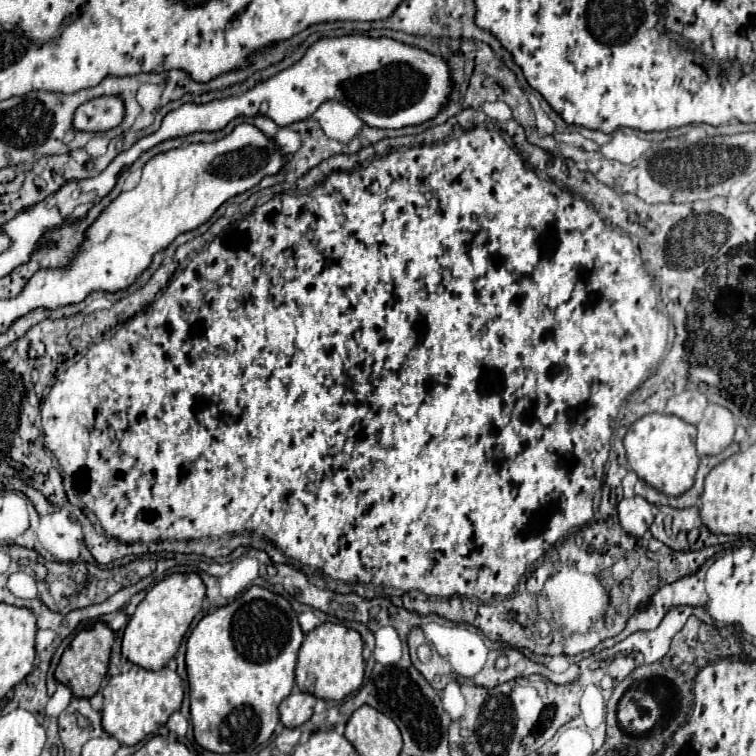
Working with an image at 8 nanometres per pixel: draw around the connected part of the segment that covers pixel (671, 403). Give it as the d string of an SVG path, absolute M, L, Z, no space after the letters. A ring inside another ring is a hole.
M687 389L679 395L673 395L669 401L667 401L667 407L665 407L665 413L671 413L671 415L677 415L681 419L685 419L687 423L693 423L697 425L703 417L703 411L705 407L709 405L707 401L707 395L697 391L697 389Z

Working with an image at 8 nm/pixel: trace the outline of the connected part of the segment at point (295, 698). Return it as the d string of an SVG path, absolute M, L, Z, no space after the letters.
M303 691L291 693L291 695L279 705L281 723L283 723L285 727L299 727L299 725L303 725L307 719L311 719L315 701L317 701L317 699L315 699L315 695L311 695L311 693L303 693Z

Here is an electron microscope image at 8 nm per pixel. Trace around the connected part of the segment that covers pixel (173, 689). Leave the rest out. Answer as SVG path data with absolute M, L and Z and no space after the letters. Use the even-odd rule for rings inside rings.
M131 665L129 671L109 679L107 687L103 689L103 697L103 729L113 735L121 745L135 745L147 735L155 733L161 725L165 725L171 713L181 707L183 687L177 671L169 667L149 671L139 665Z

